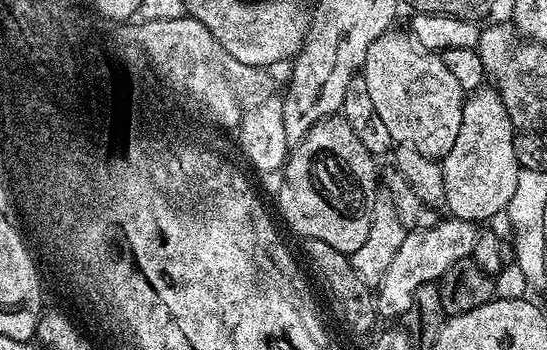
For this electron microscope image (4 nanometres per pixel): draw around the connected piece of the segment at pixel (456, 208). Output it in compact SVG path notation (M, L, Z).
M483 86L477 92L465 97L463 106L463 121L456 142L445 157L440 160L444 174L444 205L445 211L455 220L490 220L497 212L506 212L518 189L518 173L514 149L514 133L516 129L512 118L508 118L508 110L504 110L504 102L493 87Z

